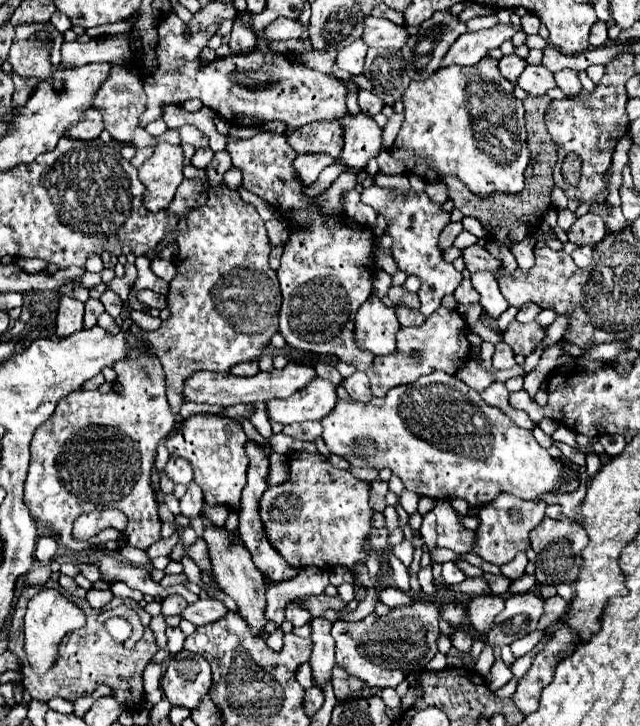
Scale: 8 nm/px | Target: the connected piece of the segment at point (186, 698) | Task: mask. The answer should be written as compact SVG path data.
M186 650L170 656L168 668L162 676L162 690L172 706L184 706L194 710L198 702L208 694L212 686L212 674L208 662Z

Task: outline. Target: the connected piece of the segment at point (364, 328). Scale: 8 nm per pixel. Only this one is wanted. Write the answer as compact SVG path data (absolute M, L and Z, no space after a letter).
M370 296L356 312L354 340L358 348L368 350L374 356L392 354L396 350L398 328L400 324L394 308L388 308L380 298Z

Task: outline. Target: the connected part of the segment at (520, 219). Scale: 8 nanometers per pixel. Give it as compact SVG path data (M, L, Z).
M526 96L522 100L524 110L526 110L526 132L528 132L528 148L530 148L530 162L526 168L526 186L518 196L492 196L486 200L478 200L478 196L474 198L474 194L470 190L466 190L466 186L462 182L458 182L458 178L452 178L448 184L448 194L450 200L454 202L454 208L458 208L464 216L474 216L476 220L480 220L480 224L484 226L486 234L490 240L510 248L516 242L524 240L528 234L536 232L544 220L544 214L552 208L552 200L550 200L550 192L554 188L554 180L552 180L552 170L556 164L556 146L546 130L544 124L544 114L546 114L546 106L550 104L548 96Z

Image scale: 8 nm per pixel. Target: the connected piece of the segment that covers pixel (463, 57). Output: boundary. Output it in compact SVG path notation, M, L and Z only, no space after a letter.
M496 24L490 30L480 32L466 32L462 34L448 50L446 58L440 66L460 64L460 66L474 66L482 58L488 56L490 50L498 48L502 42L510 40L518 30L512 24Z

